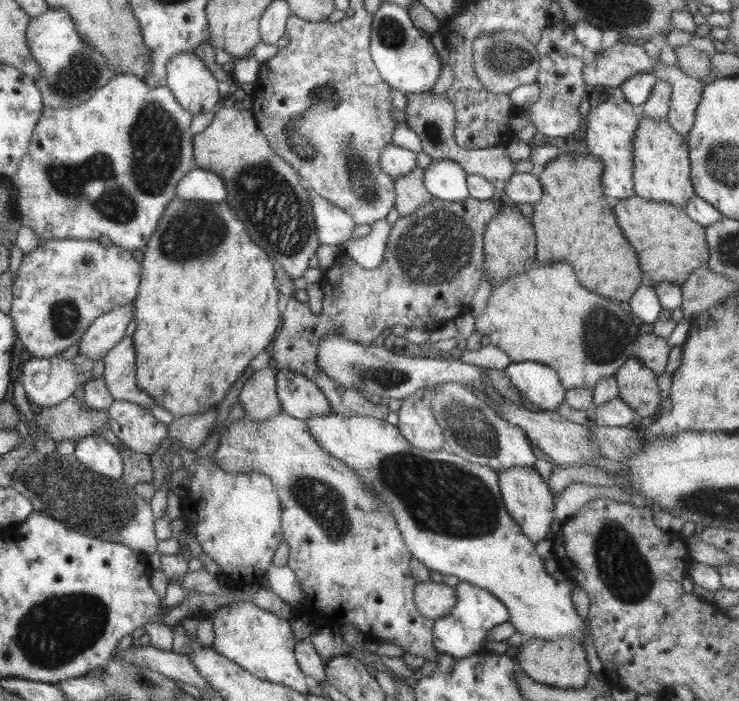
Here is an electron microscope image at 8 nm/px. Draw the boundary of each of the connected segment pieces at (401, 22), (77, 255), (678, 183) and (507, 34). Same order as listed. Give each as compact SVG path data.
M381 2L377 12L372 14L369 28L369 54L381 78L389 85L405 94L431 92L437 82L441 62L433 48L427 32L413 26L406 10L397 4Z
M75 238L39 242L32 252L23 254L12 285L9 316L12 318L13 329L17 331L19 347L25 348L33 359L57 356L78 342L93 319L132 302L139 284L140 263L131 257L130 251L121 246L103 246L95 240Z
M640 113L633 136L634 194L645 201L684 207L694 195L690 182L690 163L685 137L677 134L666 120L654 121L653 118L647 118Z
M511 30L478 33L471 44L471 67L478 84L495 94L509 94L517 85L535 83L539 70L538 54L534 45L524 36Z

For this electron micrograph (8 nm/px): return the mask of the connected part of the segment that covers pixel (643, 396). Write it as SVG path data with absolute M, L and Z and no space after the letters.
M637 358L627 359L614 374L618 397L633 408L636 418L647 422L660 403L656 374Z

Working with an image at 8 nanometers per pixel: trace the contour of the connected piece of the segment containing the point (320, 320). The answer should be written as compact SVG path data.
M467 197L463 201L446 202L435 199L420 206L413 214L399 217L392 224L387 237L383 260L374 270L366 271L355 264L349 256L338 255L334 263L324 272L325 289L323 290L321 312L313 314L308 306L302 306L291 295L281 316L279 333L274 336L271 348L271 358L280 369L293 370L309 378L329 401L329 410L335 415L344 418L374 417L383 419L387 417L387 405L373 404L361 392L355 392L323 374L317 368L317 347L325 335L343 335L361 345L374 344L374 339L385 328L403 326L407 329L427 330L437 329L446 320L454 320L463 312L470 311L469 302L477 291L482 273L483 247L482 235L485 227L499 212L498 199L479 201Z

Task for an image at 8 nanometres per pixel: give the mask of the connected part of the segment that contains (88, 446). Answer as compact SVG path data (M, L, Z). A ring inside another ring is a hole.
M93 434L75 442L72 455L90 471L105 478L120 479L121 456L119 451L105 441L102 436Z

